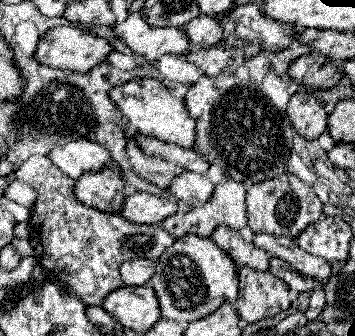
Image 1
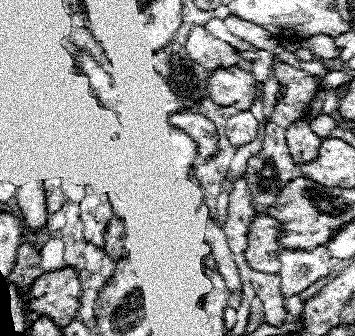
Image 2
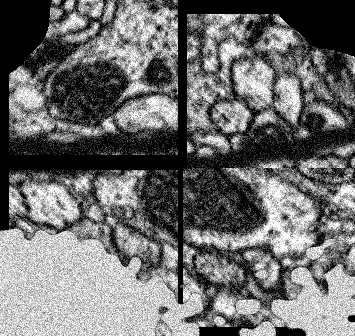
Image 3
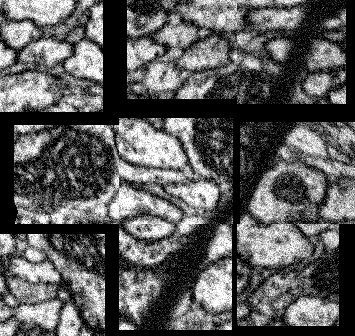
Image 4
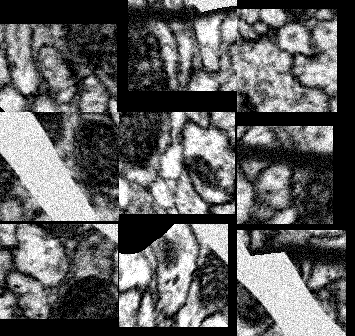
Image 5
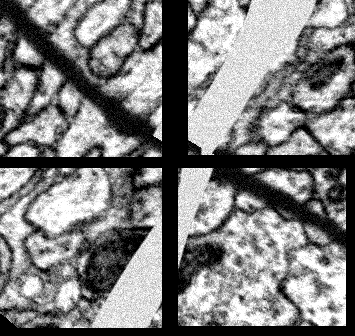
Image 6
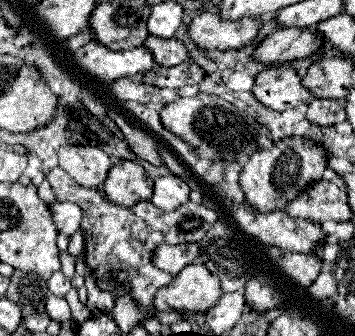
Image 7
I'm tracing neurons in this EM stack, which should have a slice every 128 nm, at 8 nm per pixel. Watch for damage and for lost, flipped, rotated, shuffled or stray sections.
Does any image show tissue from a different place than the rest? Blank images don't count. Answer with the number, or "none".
none

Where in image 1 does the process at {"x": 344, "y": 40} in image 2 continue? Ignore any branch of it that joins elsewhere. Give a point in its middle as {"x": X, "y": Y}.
{"x": 8, "y": 258}

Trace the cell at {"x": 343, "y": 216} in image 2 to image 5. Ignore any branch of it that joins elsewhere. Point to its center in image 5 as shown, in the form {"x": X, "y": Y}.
{"x": 246, "y": 303}

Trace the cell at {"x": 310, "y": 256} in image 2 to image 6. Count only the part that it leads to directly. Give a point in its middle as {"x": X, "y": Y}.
{"x": 352, "y": 122}

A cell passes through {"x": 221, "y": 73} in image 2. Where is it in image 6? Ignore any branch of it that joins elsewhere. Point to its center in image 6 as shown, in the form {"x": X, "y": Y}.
{"x": 206, "y": 206}

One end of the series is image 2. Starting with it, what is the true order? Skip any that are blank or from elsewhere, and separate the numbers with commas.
2, 7, 1, 4, 5, 3, 6

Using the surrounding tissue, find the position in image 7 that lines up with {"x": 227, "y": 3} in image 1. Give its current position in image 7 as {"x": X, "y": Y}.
{"x": 164, "y": 23}

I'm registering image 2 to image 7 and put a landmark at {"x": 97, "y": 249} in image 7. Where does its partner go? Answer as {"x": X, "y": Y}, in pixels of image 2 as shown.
{"x": 304, "y": 77}

